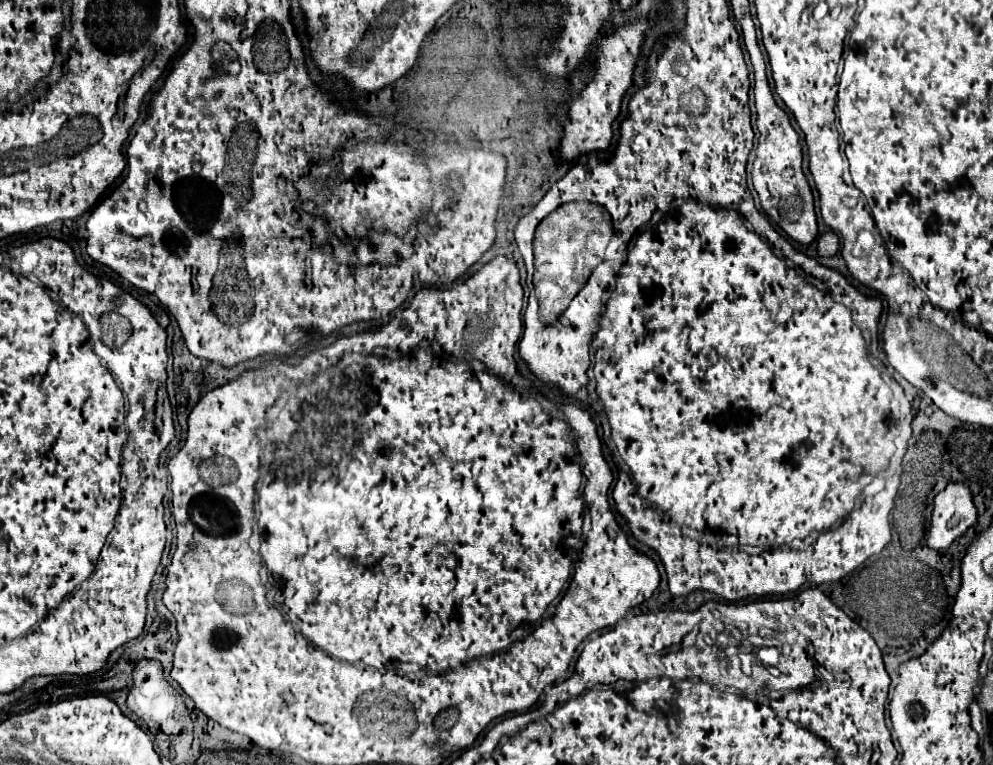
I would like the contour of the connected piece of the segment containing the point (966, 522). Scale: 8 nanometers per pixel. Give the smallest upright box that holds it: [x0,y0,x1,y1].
[926,483,976,551]

